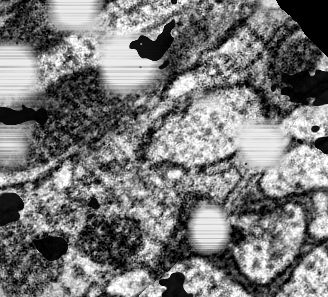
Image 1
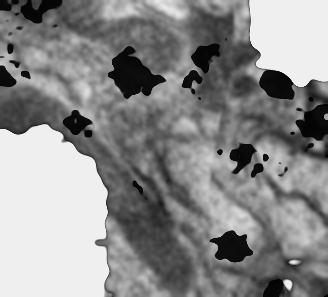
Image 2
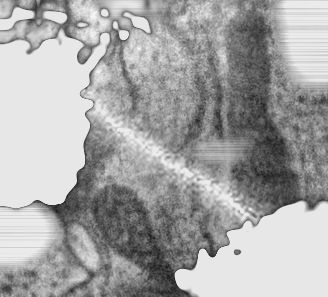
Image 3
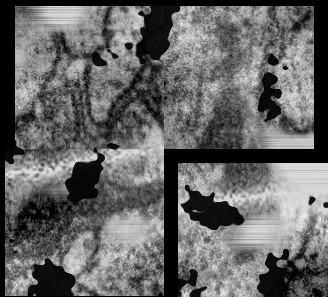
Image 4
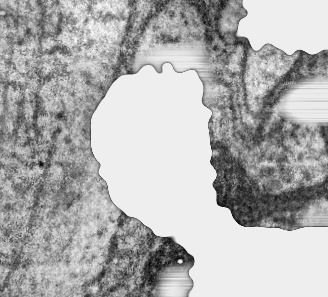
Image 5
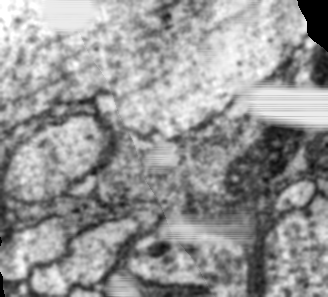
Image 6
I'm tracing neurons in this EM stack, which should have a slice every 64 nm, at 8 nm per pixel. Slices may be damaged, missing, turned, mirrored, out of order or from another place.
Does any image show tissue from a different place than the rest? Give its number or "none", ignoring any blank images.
none

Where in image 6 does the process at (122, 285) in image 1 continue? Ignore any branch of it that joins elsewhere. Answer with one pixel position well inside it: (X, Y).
(297, 195)

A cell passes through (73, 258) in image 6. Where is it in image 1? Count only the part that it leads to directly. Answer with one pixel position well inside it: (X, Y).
(303, 169)

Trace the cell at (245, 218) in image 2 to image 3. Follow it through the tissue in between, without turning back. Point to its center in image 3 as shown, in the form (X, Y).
(157, 63)

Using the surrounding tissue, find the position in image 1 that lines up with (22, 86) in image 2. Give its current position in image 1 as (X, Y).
(3, 168)

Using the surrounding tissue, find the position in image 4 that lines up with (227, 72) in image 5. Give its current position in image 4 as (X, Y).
(69, 79)

